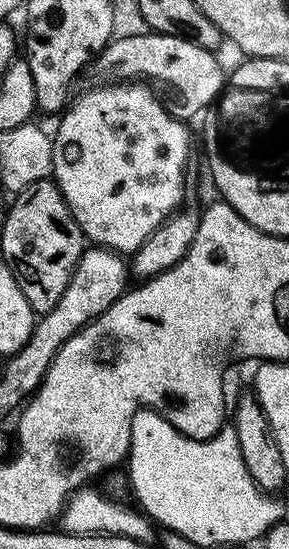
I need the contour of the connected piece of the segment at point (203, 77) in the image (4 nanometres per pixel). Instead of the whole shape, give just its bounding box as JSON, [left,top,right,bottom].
[94,36,224,118]

